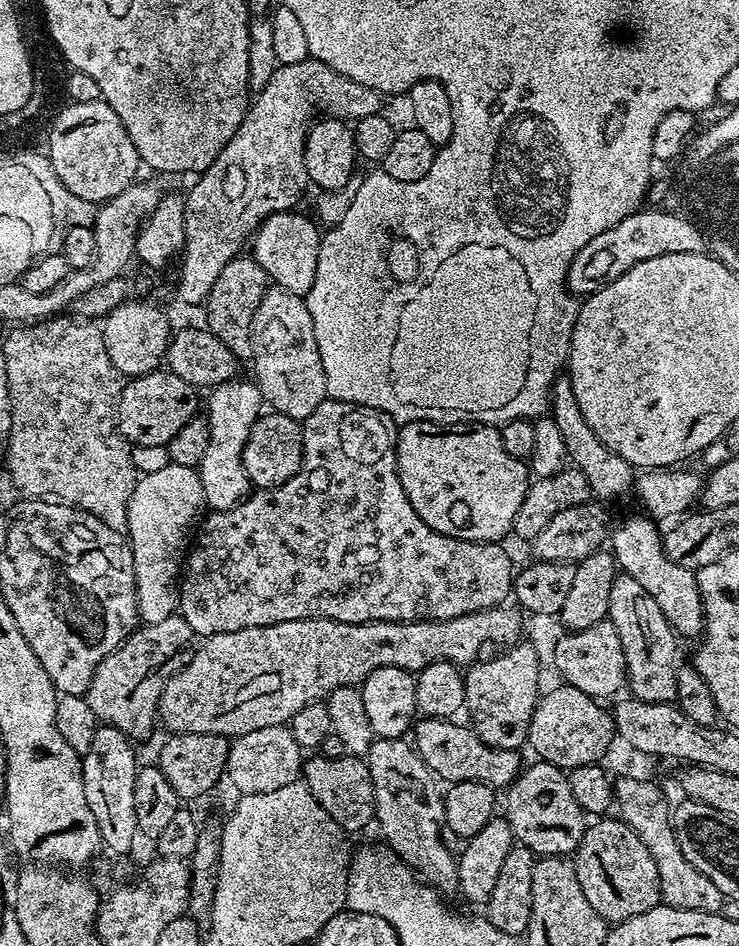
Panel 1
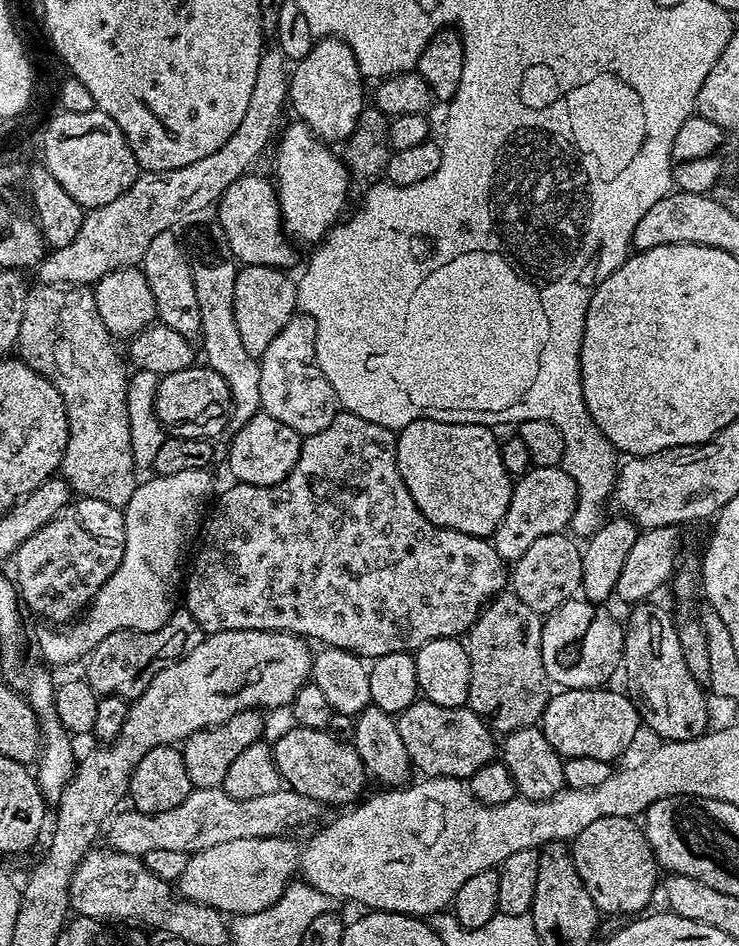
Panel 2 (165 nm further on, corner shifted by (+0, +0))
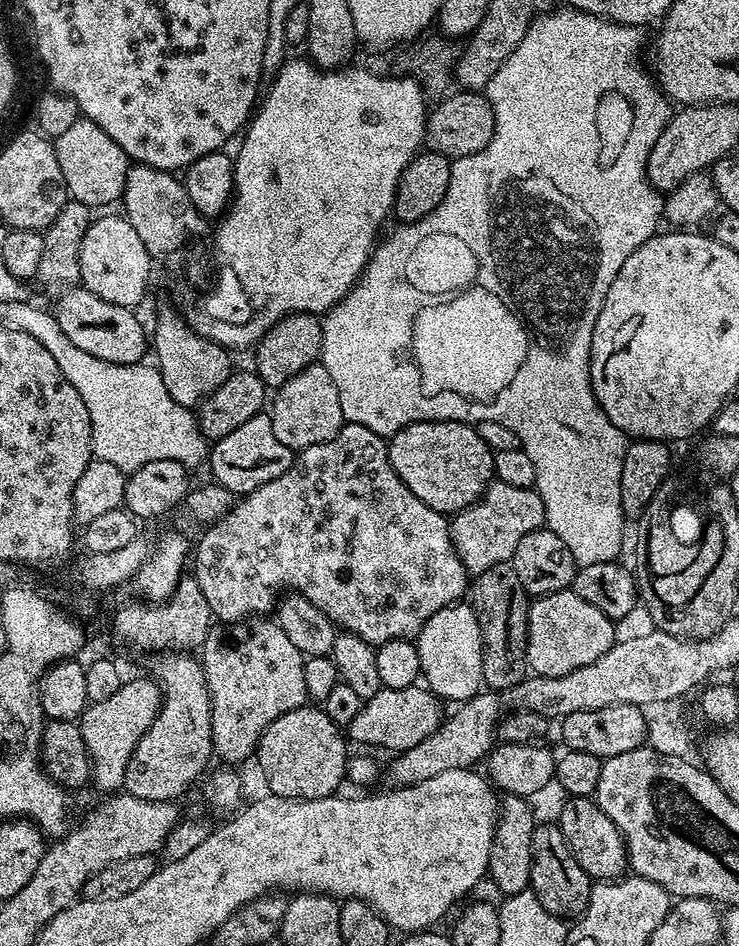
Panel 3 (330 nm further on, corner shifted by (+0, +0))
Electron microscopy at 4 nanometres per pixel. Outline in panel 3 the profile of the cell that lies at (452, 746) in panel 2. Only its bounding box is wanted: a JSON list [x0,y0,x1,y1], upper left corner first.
[346,683,442,754]

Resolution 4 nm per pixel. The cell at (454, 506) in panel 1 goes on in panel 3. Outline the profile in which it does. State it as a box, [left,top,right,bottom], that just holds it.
[387,420,494,514]

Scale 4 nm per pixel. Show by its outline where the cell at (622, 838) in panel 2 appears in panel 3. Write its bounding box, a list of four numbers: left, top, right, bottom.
[558,796,628,881]

